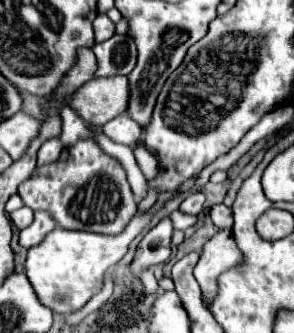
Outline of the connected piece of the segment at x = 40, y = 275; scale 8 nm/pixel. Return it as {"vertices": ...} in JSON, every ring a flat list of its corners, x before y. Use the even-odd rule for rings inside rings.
{"vertices":[[156,201,148,213,136,213,134,219,126,225,126,229,118,235,98,235,98,233,82,233,82,231,68,231,56,227,44,243,32,247,26,259,26,275,34,285,34,291,46,307,56,313,70,315,82,309,94,293,102,289,104,273,116,265,128,251,128,245,136,235,140,235,152,221,152,217,164,207,164,201]]}

